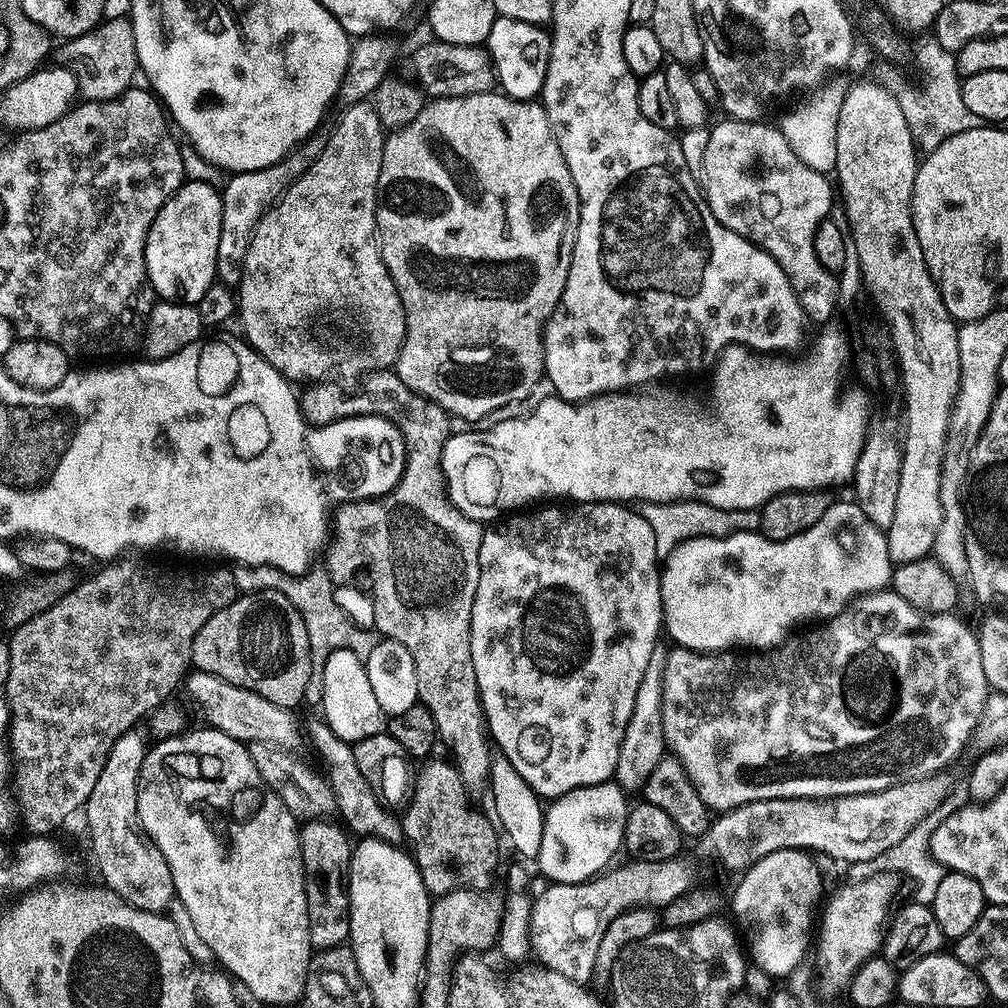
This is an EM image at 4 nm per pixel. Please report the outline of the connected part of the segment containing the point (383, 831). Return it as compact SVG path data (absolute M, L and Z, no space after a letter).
M331 742L328 745L324 758L326 760L326 779L335 794L337 813L341 815L341 821L347 826L347 829L360 838L369 838L386 841L388 844L397 846L405 843L403 821L391 813L380 800L376 792L366 778L362 777L362 772L358 770L358 764L354 760L352 747L346 742Z

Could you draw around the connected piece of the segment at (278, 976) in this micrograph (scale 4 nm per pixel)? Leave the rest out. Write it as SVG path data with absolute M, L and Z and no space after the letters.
M205 726L197 732L188 730L181 735L161 739L157 744L160 744L157 748L149 747L145 751L140 776L136 779L136 814L139 827L144 835L156 843L158 850L162 850L170 866L178 903L186 906L186 911L190 913L190 919L194 921L198 935L201 936L202 942L206 942L206 946L210 946L213 957L224 963L223 971L231 974L237 981L240 979L252 995L257 996L264 1004L292 1004L295 1000L299 1001L304 994L306 974L314 955L314 949L310 938L304 863L300 853L300 828L296 817L290 814L290 810L286 810L278 793L271 792L262 782L258 774L258 766L254 766L248 753L247 744L230 738L230 734L219 732L217 728L211 726Z

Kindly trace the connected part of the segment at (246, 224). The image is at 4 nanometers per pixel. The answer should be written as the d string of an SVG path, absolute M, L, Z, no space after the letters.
M313 134L299 148L288 153L274 166L253 172L237 172L227 177L220 198L224 209L222 210L222 230L218 242L218 258L216 259L216 274L221 281L235 281L239 277L244 255L252 240L252 231L258 226L264 213L284 195L286 189L295 180L302 178L306 169L319 158L320 151L324 148L324 142L323 135Z

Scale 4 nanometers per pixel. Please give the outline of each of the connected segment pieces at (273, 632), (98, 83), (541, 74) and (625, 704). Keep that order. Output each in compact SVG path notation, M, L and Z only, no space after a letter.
M264 588L261 592L248 592L237 595L230 606L218 610L198 630L192 647L191 667L201 672L209 672L234 686L242 686L246 690L254 690L266 698L266 702L274 702L274 706L299 709L304 695L308 692L308 683L312 680L312 661L314 655L308 644L307 628L302 614L292 604L287 591L275 592L272 588Z
M125 18L122 20L104 20L81 36L74 36L63 41L60 49L55 49L54 60L60 66L66 66L76 75L77 81L88 88L92 88L90 93L93 100L115 100L122 93L133 87L135 76L138 76L138 65L135 52L135 34L132 29L132 22Z
M497 16L488 35L486 47L492 57L496 79L504 95L513 96L516 100L536 100L543 93L552 37L541 25Z
M572 502L572 503L569 503L569 504L568 504L568 505L567 505L567 506L564 506L564 507L568 507L568 508L544 508L544 507L548 507L548 506L540 506L540 507L537 507L537 508L536 508L536 509L535 509L535 510L520 510L520 511L517 511L517 512L516 512L516 513L515 513L515 514L508 514L508 515L505 515L505 516L508 516L508 517L506 517L506 518L505 518L505 520L500 520L500 521L498 521L498 522L497 522L497 524L496 524L496 525L494 525L494 526L493 526L493 528L490 528L490 526L488 526L488 527L485 527L485 528L484 528L484 537L483 537L483 538L482 538L482 546L481 546L481 547L480 547L480 549L479 549L479 550L478 550L478 566L479 566L479 567L480 567L480 573L479 573L479 574L478 574L478 590L477 590L477 591L476 591L476 597L475 597L475 598L474 598L474 610L473 610L473 611L472 611L472 613L471 613L471 614L470 614L470 634L471 634L471 635L472 635L472 637L471 637L471 638L470 638L470 658L471 658L471 659L472 659L472 661L473 661L473 662L474 662L474 674L475 674L475 675L476 675L476 685L477 685L477 686L478 686L478 690L479 690L479 691L480 691L480 705L481 705L481 706L482 706L482 707L484 707L484 719L485 719L485 721L486 721L486 730L487 730L487 733L488 733L488 734L489 734L489 735L490 735L490 736L491 736L491 739L492 739L492 740L493 740L493 741L494 741L494 742L495 742L495 745L496 745L496 742L497 742L497 744L498 744L498 745L499 745L499 746L500 746L500 747L501 747L501 748L499 748L499 749L500 749L500 750L501 750L501 751L502 751L502 754L503 754L503 755L504 755L504 756L505 756L505 757L507 757L507 759L508 759L508 760L509 760L509 761L510 761L510 763L512 763L512 766L513 766L513 768L514 768L514 770L516 770L516 771L517 771L517 772L518 772L518 774L520 774L520 775L521 775L521 776L522 776L522 778L524 778L524 779L525 779L525 781L526 781L526 782L527 782L527 783L528 783L528 784L529 784L529 785L530 785L530 786L531 786L531 788L532 788L532 789L533 789L533 791L535 791L535 792L536 792L536 795L538 795L538 796L539 796L539 797L540 797L540 798L543 798L543 799L544 799L544 800L545 800L545 801L548 801L548 802L552 802L552 801L554 801L554 800L556 800L556 798L557 798L557 797L559 797L559 796L562 796L562 795L565 795L565 794L567 794L567 792L568 792L568 791L574 791L574 790L578 790L578 789L579 789L579 788L580 788L580 787L590 787L590 786L594 786L594 785L595 785L595 784L600 784L600 783L602 783L602 782L607 782L607 781L609 781L609 780L610 780L610 779L611 779L611 778L612 778L612 777L613 777L613 776L614 776L614 775L615 775L615 773L616 773L616 768L617 768L617 762L618 762L618 753L619 753L619 751L620 751L620 750L621 750L621 744L622 744L622 738L624 738L624 737L625 737L625 730L626 730L626 726L627 726L627 725L628 725L628 724L629 724L629 720L630 720L630 714L632 714L632 713L633 713L633 706L634 706L634 697L635 697L635 695L636 695L636 693L637 693L637 692L638 692L638 685L639 685L639 683L640 683L640 682L642 682L642 678L643 678L643 677L644 677L644 676L645 676L645 672L646 672L646 667L647 667L647 666L649 666L649 662L650 662L650 658L651 658L651 657L652 657L652 656L653 656L653 654L654 654L654 652L655 652L655 651L656 651L656 649L657 649L657 646L658 646L658 644L656 644L656 642L657 642L657 640L658 640L658 636L659 636L659 634L660 634L660 632L661 632L661 634L662 634L662 627L663 627L663 608L662 608L662 606L661 606L661 580L660 580L660 574L661 574L661 571L662 571L662 568L661 568L661 565L660 565L660 559L659 559L659 556L658 556L658 554L657 554L657 536L656 536L656 535L655 535L655 530L654 530L654 529L652 529L652 528L651 528L651 526L650 526L650 522L648 522L648 521L647 521L647 520L646 520L646 519L645 519L645 518L644 518L644 517L642 517L642 516L640 516L640 513L639 513L639 511L637 511L637 509L636 509L636 508L635 508L635 507L632 507L632 506L629 506L629 505L628 505L628 504L627 504L627 503L624 503L624 502Z

